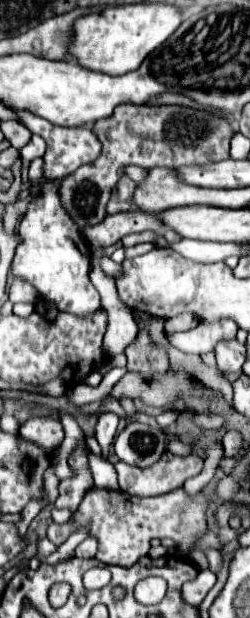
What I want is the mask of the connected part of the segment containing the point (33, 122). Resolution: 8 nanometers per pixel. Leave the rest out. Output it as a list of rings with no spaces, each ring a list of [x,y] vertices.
[[[18,113],[20,119],[24,121],[24,125],[34,133],[34,135],[40,135],[44,141],[46,141],[46,153],[44,153],[44,175],[48,179],[64,179],[66,175],[74,173],[80,165],[86,165],[86,163],[92,163],[100,151],[102,151],[102,145],[96,137],[96,133],[92,131],[92,127],[58,127],[58,125],[52,125],[48,123],[46,119],[40,119],[36,115],[30,115],[30,113]]]

